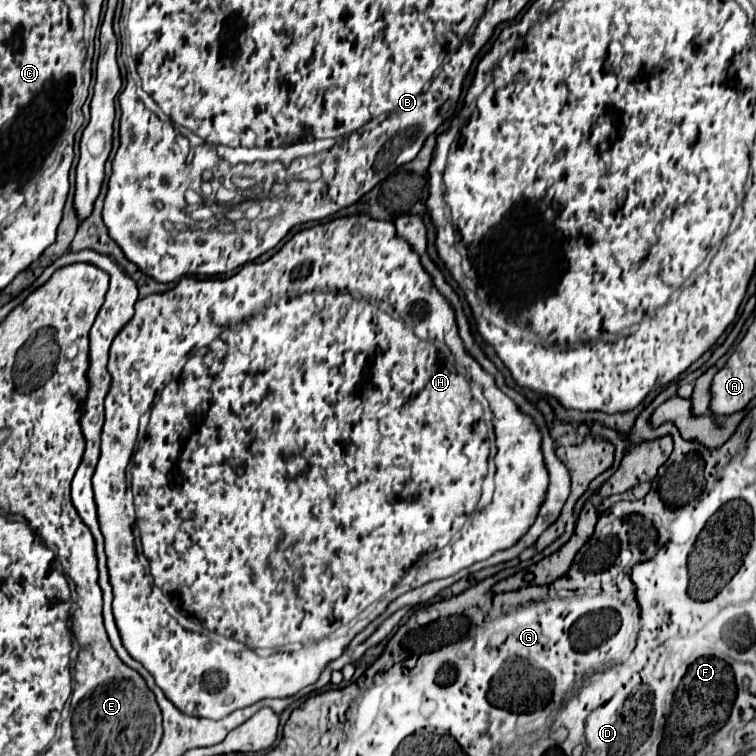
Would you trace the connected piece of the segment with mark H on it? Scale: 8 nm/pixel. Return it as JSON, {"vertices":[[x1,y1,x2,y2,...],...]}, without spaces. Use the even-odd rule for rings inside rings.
{"vertices":[[348,215,348,217,338,217,338,219,332,219,332,221,328,221,328,223,322,223,322,225,314,225,314,227,310,227,310,229,302,229,302,231,298,231,298,233,296,233,296,235,294,235,294,237,292,237,292,239,290,239,290,241,288,241,288,243,286,243,286,245,284,245,284,247,282,247,282,249,280,249,280,251,278,251,278,253,274,253,274,255,272,255,272,257,270,257,270,259,268,259,268,261,264,261,264,263,252,263,252,265,244,265,244,267,242,267,242,269,240,269,240,271,238,271,238,273,236,273,236,275,232,275,232,277,230,277,230,279,224,279,224,281,216,281,216,279,182,279,182,281,180,281,180,283,178,283,178,285,176,285,176,287,174,287,174,289,170,289,170,291,166,291,166,293,164,293,164,297,166,297,166,299,164,299,164,303,162,303,162,293,154,293,154,295,148,295,148,297,144,297,144,299,140,299,140,301,138,301,138,305,136,305,136,313,134,313,134,317,132,317,132,321,130,321,130,325,126,325,126,329,122,329,122,333,118,333,118,337,116,337,116,339,114,339,114,343,112,343,112,347,110,347,110,361,108,361,108,371,110,371,110,375,112,375,112,383,110,383,110,391,108,391,108,395,106,395,106,423,104,423,104,429,102,429,102,447,100,447,100,461,98,461,98,467,96,467,96,471,94,471,94,481,92,481,92,489,94,489,94,497,96,497,96,503,98,503,98,521,100,521,100,531,102,531,102,535,104,535,104,543,106,543,106,557,108,557,108,571,110,571,110,585,112,585,112,591,114,591,114,601,112,601,112,609,114,609,114,619,116,619,116,627,118,627,118,631,120,631,120,637,122,637,122,643,124,643,124,647,126,647,126,649,128,649,128,653,130,653,130,655,132,655,132,657,134,657,134,659,138,659,138,661,140,661,140,663,142,663,142,665,144,665,144,667,146,667,146,669,148,669,148,671,150,671,150,673,152,673,152,677,154,677,154,679,156,679,156,685,158,685,158,687,160,687,160,689,162,689,162,691,164,691,164,695,166,695,166,697,168,697,168,699,170,699,170,701,172,701,172,703,174,703,174,707,176,707,176,709,178,709,178,711,182,711,182,713,186,713,186,715,194,715,194,717,206,717,206,719,222,719,222,717,226,717,226,715,230,715,230,713,234,713,234,711,238,711,238,709,244,709,244,707,248,707,248,705,254,705,254,703,258,703,258,701,262,701,262,699,270,699,270,697,280,697,280,699,282,699,282,697,292,697,292,695,296,695,296,693,298,693,298,691,300,691,300,689,304,689,304,687,308,687,308,685,312,685,312,683,316,683,316,681,318,681,318,679,320,679,320,673,322,673,322,671,324,671,324,667,326,667,326,665,328,665,328,661,332,661,332,659,336,659,336,657,340,657,340,655,342,655,342,653,344,653,344,649,346,649,346,647,348,647,348,645,350,645,350,641,352,641,352,637,354,637,354,635,356,635,356,633,360,633,360,631,362,631,362,629,364,629,364,627,366,627,366,625,368,625,368,623,372,623,372,621,374,621,374,619,375,619,375,618,376,618,376,617,378,617,378,615,382,615,382,613,384,613,384,611,386,611,386,607,388,607,388,603,391,603,391,602,392,602,392,601,394,601,394,599,396,599,396,598,398,598,398,595,402,595,402,593,406,593,406,591,410,591,410,589,416,589,416,587,422,587,422,585,426,585,426,583,430,583,430,581,434,581,434,579,442,579,442,577,450,577,450,575,454,575,454,573,458,573,458,571,460,571,460,569,466,569,466,567,470,567,470,565,472,565,472,563,476,563,476,561,484,561,484,559,488,559,488,557,492,557,492,555,494,555,494,553,498,553,498,551,504,551,504,549,510,549,510,547,512,547,512,545,516,545,516,543,518,543,518,541,520,541,520,539,522,539,522,537,524,537,524,535,526,535,526,531,528,531,528,529,530,529,530,525,532,525,532,523,534,523,534,519,536,519,536,515,538,515,538,509,540,509,540,507,542,507,542,503,544,503,544,499,546,499,546,491,548,491,548,483,550,483,550,479,548,479,548,469,546,469,546,463,544,463,544,455,542,455,542,433,540,433,540,429,538,429,538,427,536,427,536,425,534,425,534,421,532,421,532,417,528,417,528,415,526,415,526,413,520,413,520,409,518,409,518,405,516,405,516,403,514,403,514,401,512,401,512,399,510,399,510,397,508,397,508,395,504,395,504,393,502,393,502,391,500,391,500,389,498,389,498,387,496,387,496,383,494,383,494,377,492,377,492,375,490,375,490,373,486,373,486,371,484,371,484,369,482,369,482,367,480,367,480,363,478,363,478,361,476,361,476,359,474,359,474,357,472,357,472,355,470,355,470,353,468,353,468,351,466,351,466,349,464,349,464,343,462,343,462,339,460,339,460,335,458,335,458,325,456,325,456,313,454,313,454,307,452,307,452,305,450,305,450,301,448,301,448,299,446,299,446,297,444,297,444,295,442,295,442,293,438,293,438,289,436,289,436,287,434,287,434,283,432,283,432,277,430,277,430,275,428,275,428,273,426,273,426,271,424,271,424,267,422,267,422,263,420,263,420,255,418,255,418,253,416,253,416,251,414,251,414,249,412,249,412,247,410,247,410,243,406,243,406,241,404,241,404,239,400,239,400,237,398,237,398,235,396,235,396,227,394,227,394,223,392,223,392,221,380,221,380,219,372,219,372,217,368,217,368,215],[161,389,162,389,162,393,160,393,160,397,158,397,158,401,156,401,156,403,154,403,154,397,156,397,156,391,158,391,158,390,161,390],[146,411,150,411,150,413,152,413,152,415,150,415,150,423,148,423,148,431,146,431,146,433,148,433,148,435,146,435,146,441,142,441,142,443,140,443,140,449,138,449,138,451,136,451,136,453,134,453,134,451,132,451,132,449,134,449,134,441,136,441,136,437,138,437,138,419,140,419,140,417,142,417,142,415,144,415,144,413,146,413],[491,457,492,457,492,459,493,459,493,460,494,460,494,462,495,462,495,466,496,466,496,471,495,471,495,474,494,474,494,482,495,482,495,491,494,491,494,493,493,493,493,497,492,497,492,503,490,503,490,504,489,504,489,505,488,505,488,507,486,507,486,509,484,509,484,511,480,511,480,515,478,515,478,521,472,521,472,525,470,525,470,529,468,529,468,531,466,531,466,535,462,535,462,537,460,537,460,539,454,539,454,537,456,537,456,535,458,535,458,533,460,533,460,529,462,529,462,527,464,527,464,523,466,523,466,521,470,521,470,519,472,519,472,515,474,515,474,513,476,513,476,505,478,505,478,499,480,499,480,489,482,489,482,481,484,481,484,477,486,477,486,473,488,473,488,459,490,459,490,458,491,458],[126,471,132,471,132,493,134,493,134,509,136,509,136,529,138,529,138,535,140,535,140,541,142,541,142,553,144,553,144,557,146,557,146,559,148,559,148,563,150,563,150,573,152,573,152,577,154,577,154,581,150,581,150,573,146,573,146,563,144,563,144,561,142,561,142,556,141,556,141,555,139,555,139,554,140,554,140,553,141,553,141,546,140,546,140,545,139,545,139,543,138,543,138,540,136,540,136,537,135,537,135,534,134,534,134,525,130,525,130,519,128,519,128,515,126,515,126,505,124,505,124,491,126,491,126,489,124,489,124,487,126,487],[170,601,178,601,178,605,176,605,176,603,174,603,174,609,176,609,176,611,174,611,174,621,172,621,172,619,170,619,170,617,166,617,166,609,170,609],[182,609,184,609,184,617,186,617,186,621,188,621,188,623,186,623,186,625,190,625,190,627,182,627,182,623,180,623,180,621,178,621,178,619,176,619,176,617,178,617,178,613,182,613]]}

